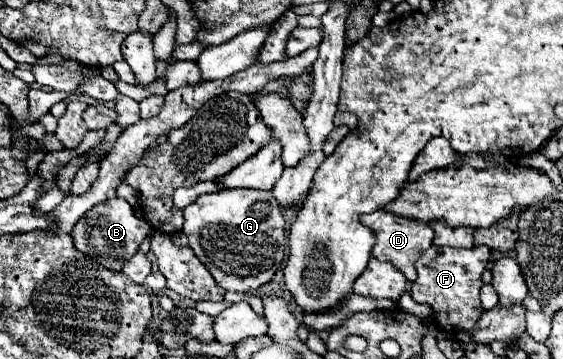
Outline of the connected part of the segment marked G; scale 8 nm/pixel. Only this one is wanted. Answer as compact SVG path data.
M224 189L198 197L184 211L184 233L196 257L206 265L216 283L226 291L252 293L272 281L282 261L286 263L286 217L280 211L272 191L260 189Z

